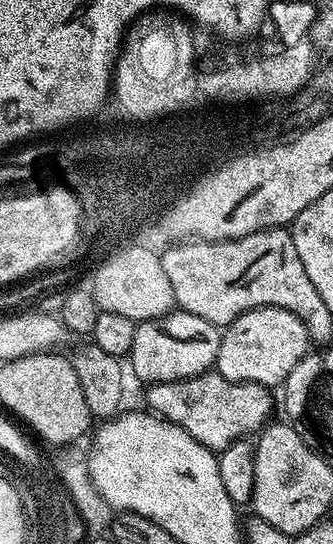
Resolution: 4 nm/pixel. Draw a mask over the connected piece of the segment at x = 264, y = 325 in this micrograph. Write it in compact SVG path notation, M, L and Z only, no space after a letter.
M253 308L225 325L216 370L221 376L237 384L263 384L265 388L274 390L277 389L277 384L278 387L285 385L288 374L296 370L296 366L307 356L311 348L310 331L301 317L283 308Z

